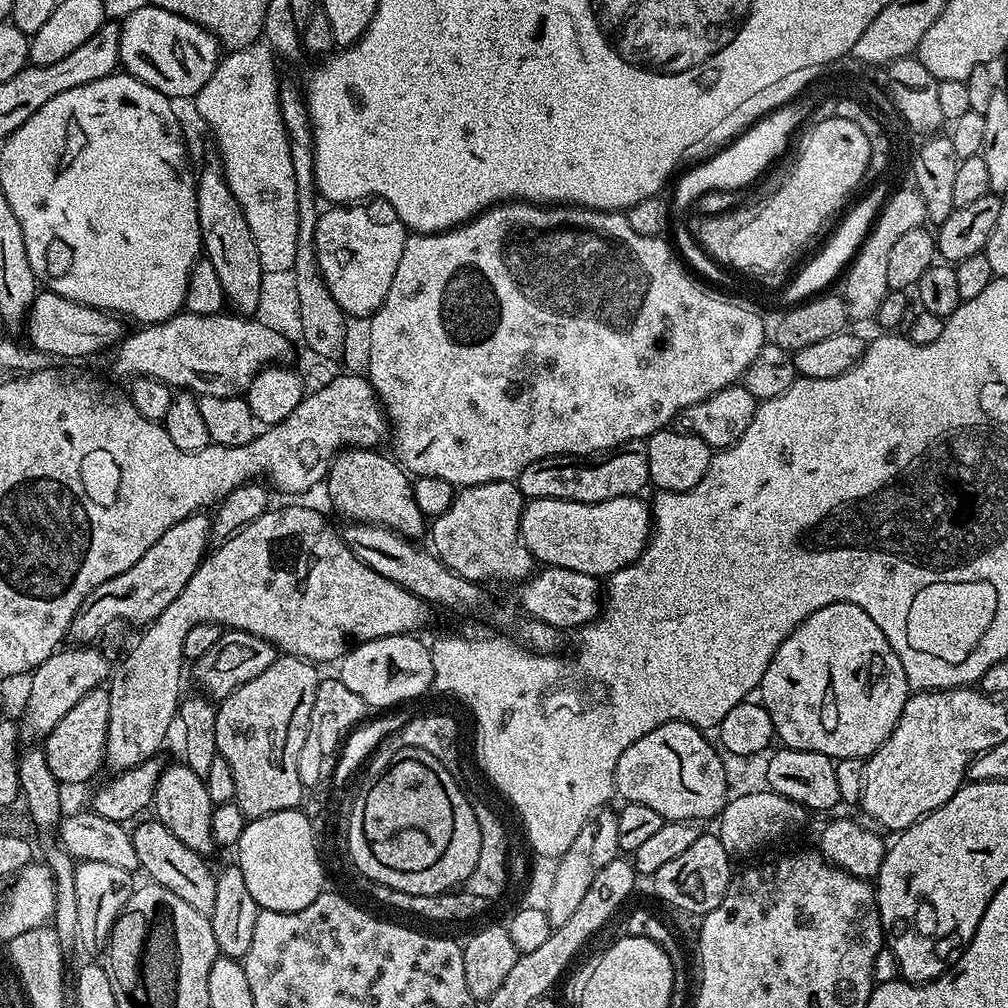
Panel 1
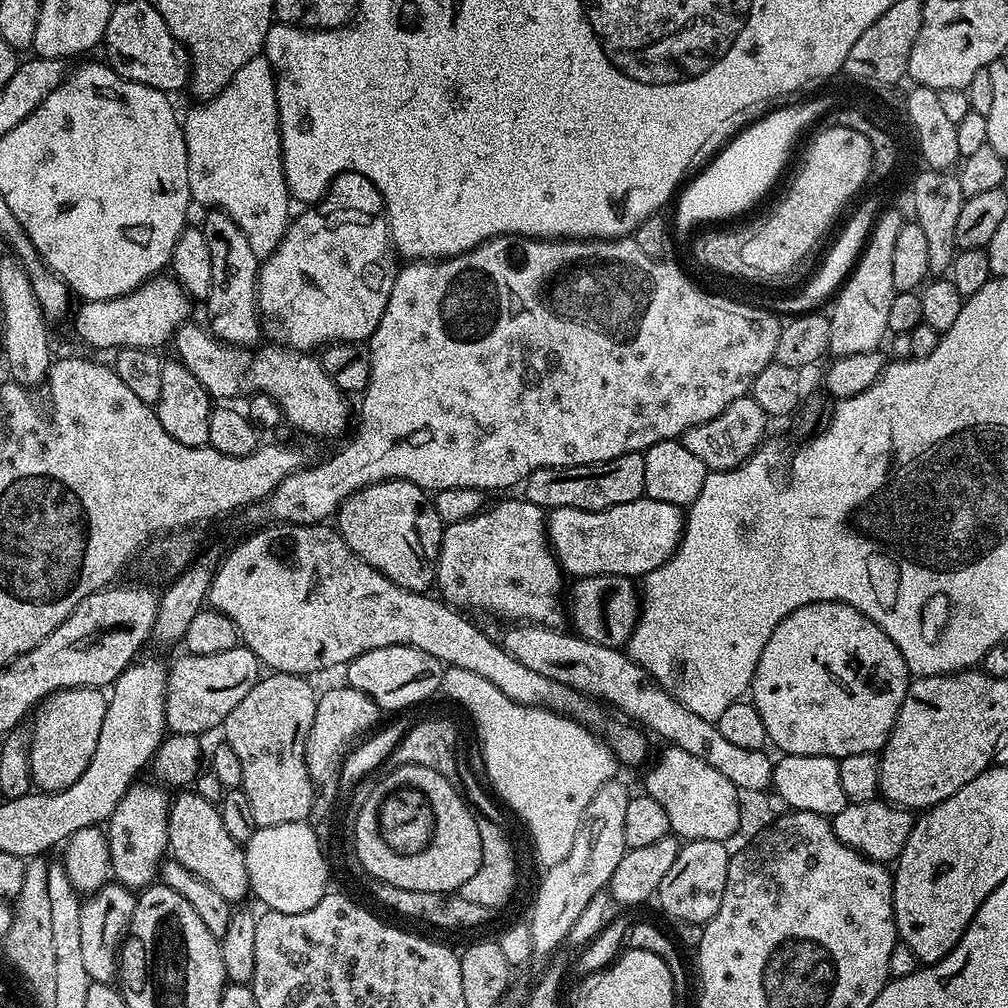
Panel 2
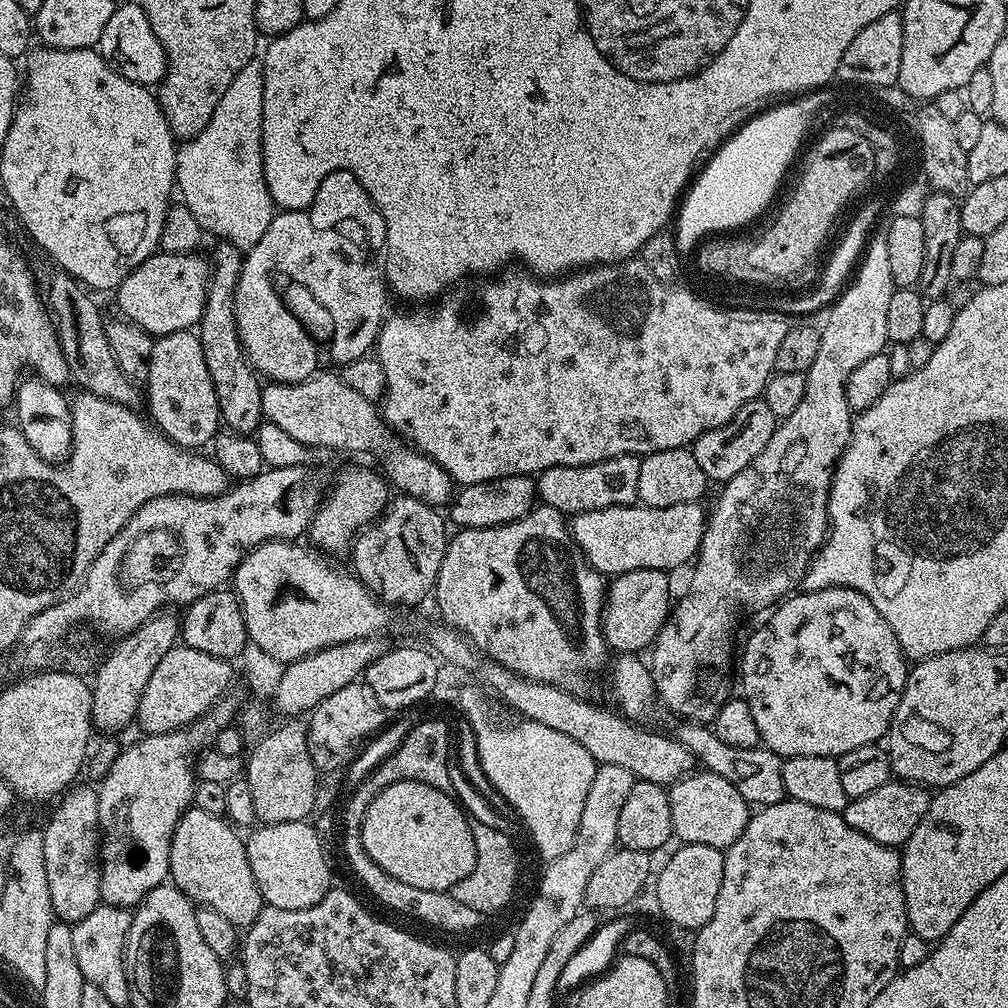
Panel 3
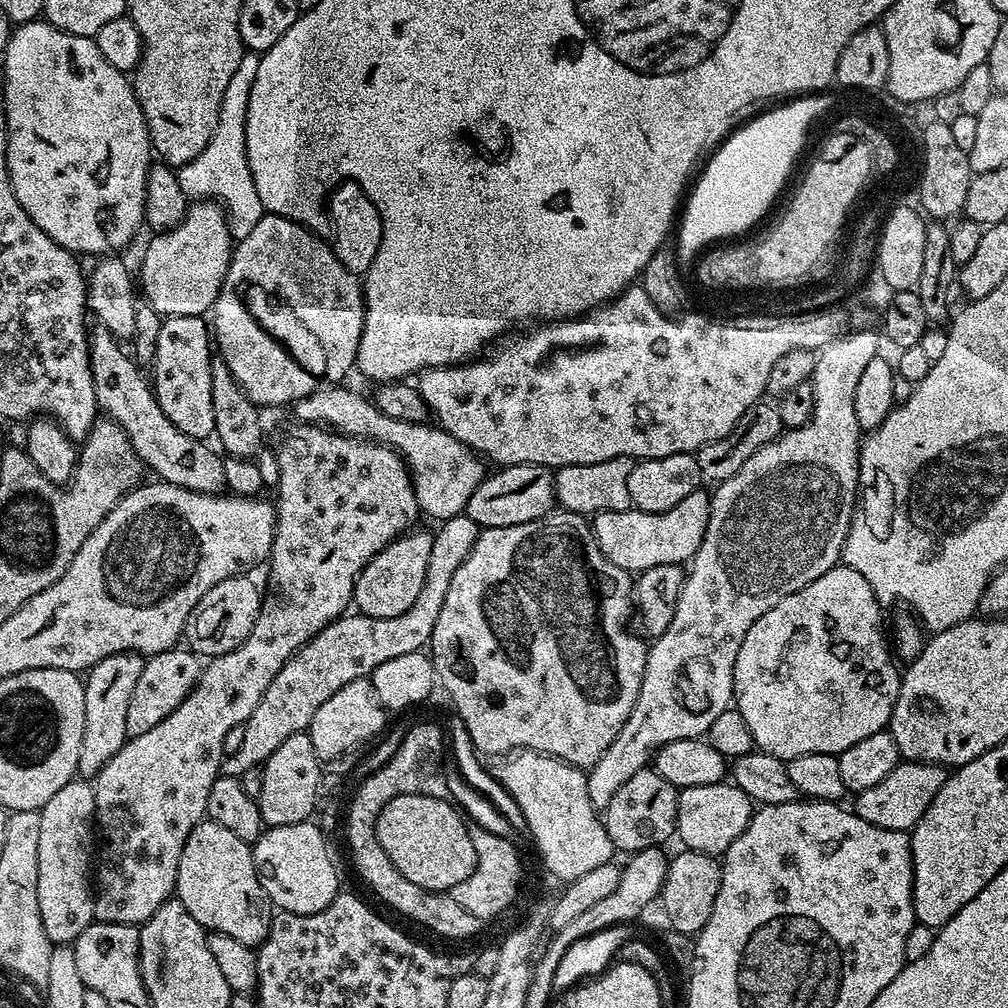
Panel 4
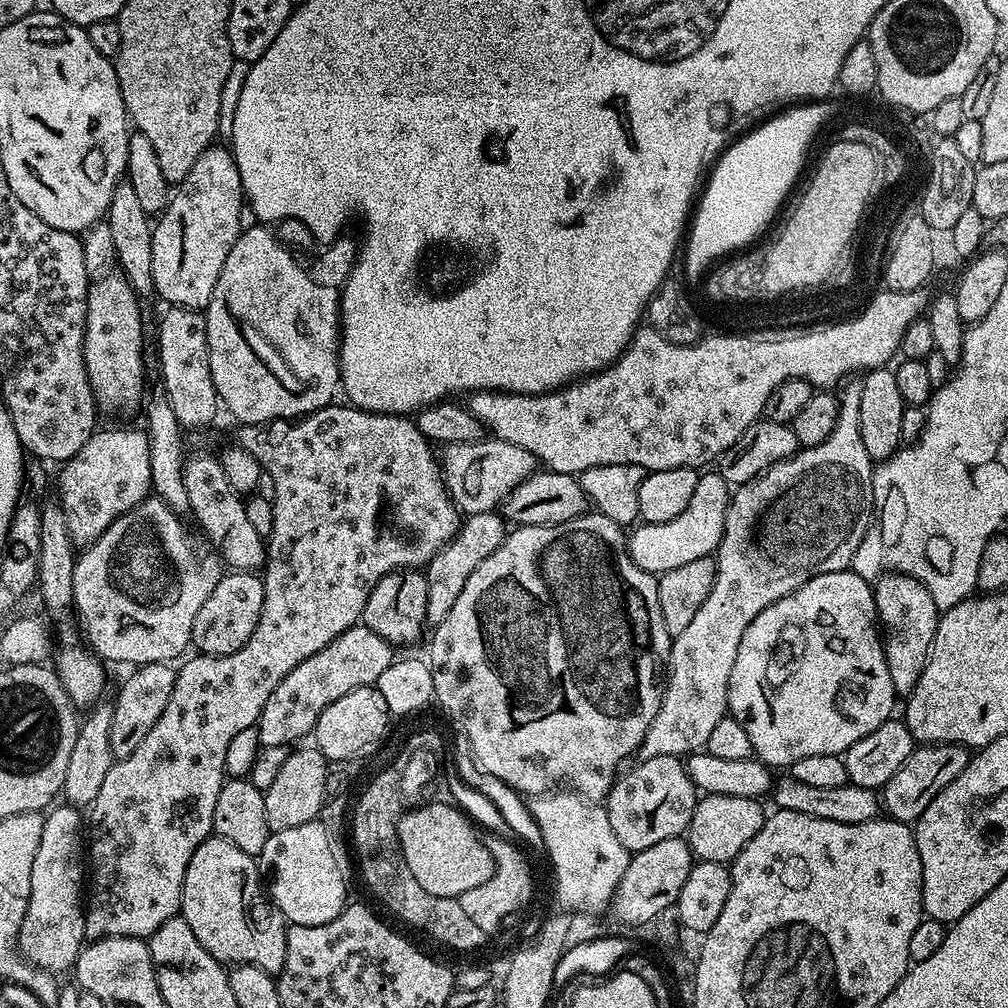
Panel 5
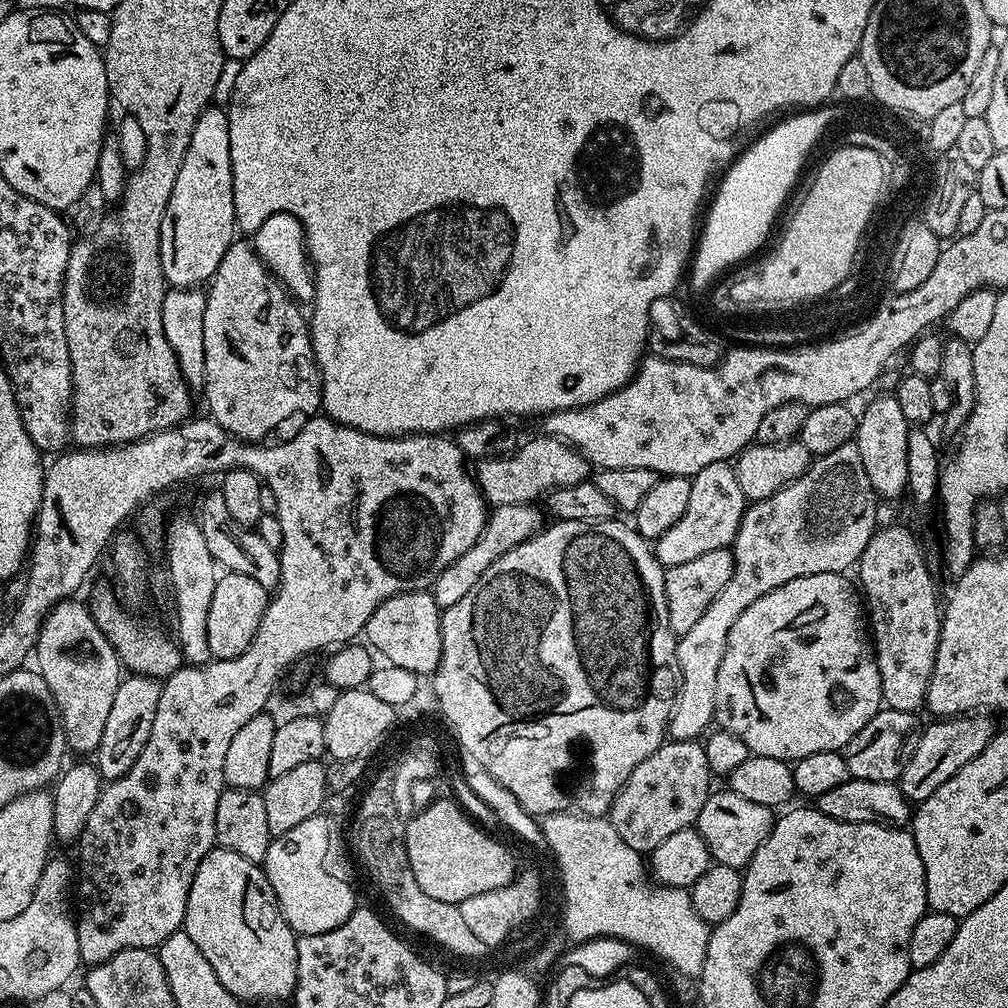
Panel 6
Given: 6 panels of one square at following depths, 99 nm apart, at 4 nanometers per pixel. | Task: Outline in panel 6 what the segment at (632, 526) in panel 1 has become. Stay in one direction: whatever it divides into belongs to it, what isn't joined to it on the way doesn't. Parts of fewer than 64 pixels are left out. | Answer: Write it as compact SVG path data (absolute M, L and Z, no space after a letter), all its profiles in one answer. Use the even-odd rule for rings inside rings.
M729 461L714 462L706 466L697 476L691 477L690 506L686 506L686 514L666 530L654 542L654 551L658 562L665 569L682 566L682 562L691 562L709 550L728 548L738 534L738 526L744 517L746 501L742 494L742 486L738 486L735 467Z

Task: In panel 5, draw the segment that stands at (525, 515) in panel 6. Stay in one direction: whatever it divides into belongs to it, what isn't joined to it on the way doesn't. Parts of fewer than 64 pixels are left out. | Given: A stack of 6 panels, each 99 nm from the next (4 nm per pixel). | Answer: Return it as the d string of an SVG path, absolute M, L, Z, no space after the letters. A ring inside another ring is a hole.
M493 510L463 517L461 526L453 536L452 541L449 544L444 544L442 550L438 550L438 554L434 554L434 558L426 566L426 575L428 577L427 623L429 625L440 624L442 618L446 618L446 614L450 614L454 602L458 602L458 594L462 594L462 586L466 586L466 578L470 578L470 574L474 574L474 570L478 570L478 566L482 562L486 562L486 558L490 558L490 554L494 554L494 550L498 550L498 546L502 546L505 535L506 521L499 511Z

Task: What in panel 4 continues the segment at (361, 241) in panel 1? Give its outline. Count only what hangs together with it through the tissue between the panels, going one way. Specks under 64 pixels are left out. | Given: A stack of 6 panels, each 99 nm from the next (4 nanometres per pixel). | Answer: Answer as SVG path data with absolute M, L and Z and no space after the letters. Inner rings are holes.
M265 214L246 234L246 238L235 241L232 250L232 261L226 270L226 278L220 287L220 293L215 304L210 309L210 328L214 333L214 344L218 349L219 359L226 362L230 374L238 382L238 386L253 400L261 409L280 408L283 404L295 406L295 404L307 396L319 391L325 386L336 386L348 371L356 368L356 355L358 346L364 330L364 289L359 275L351 273L343 266L342 262L335 256L333 249L320 241L321 237L317 233L307 229L302 224L295 224L290 218L285 216L273 216Z

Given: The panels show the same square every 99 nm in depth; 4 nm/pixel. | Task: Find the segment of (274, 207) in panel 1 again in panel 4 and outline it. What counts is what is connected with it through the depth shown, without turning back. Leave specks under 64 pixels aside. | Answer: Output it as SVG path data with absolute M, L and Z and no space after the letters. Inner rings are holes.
M245 51L242 62L238 62L238 70L234 70L226 85L226 94L222 94L218 126L214 126L214 134L210 134L206 150L176 172L182 190L193 201L211 200L219 204L233 241L246 238L246 234L250 234L250 230L254 230L266 214L262 198L258 198L258 189L254 186L254 174L250 174L250 162L246 158L246 106L250 106L250 90L258 74L259 61L257 53Z

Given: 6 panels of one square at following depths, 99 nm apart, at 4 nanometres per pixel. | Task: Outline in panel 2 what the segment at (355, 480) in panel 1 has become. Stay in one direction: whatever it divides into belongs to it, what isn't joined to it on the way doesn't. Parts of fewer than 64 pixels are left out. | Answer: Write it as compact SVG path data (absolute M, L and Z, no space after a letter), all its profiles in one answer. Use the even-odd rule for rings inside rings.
M379 480L376 484L367 484L365 488L359 488L352 496L347 496L336 509L334 527L354 554L361 556L370 566L374 566L374 570L378 570L398 586L409 588L411 592L424 592L433 587L436 560L440 556L440 543L446 525L438 518L429 493L414 482Z

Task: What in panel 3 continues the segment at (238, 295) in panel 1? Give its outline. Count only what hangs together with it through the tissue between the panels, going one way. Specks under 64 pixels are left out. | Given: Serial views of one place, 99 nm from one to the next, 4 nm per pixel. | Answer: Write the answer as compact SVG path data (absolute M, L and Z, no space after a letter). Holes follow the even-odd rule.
M220 240L217 245L212 256L210 255L206 302L198 325L198 335L202 342L202 358L206 358L206 370L210 370L210 378L214 382L214 394L218 398L221 421L233 432L252 434L255 433L255 428L262 424L264 411L262 410L262 380L248 362L234 314L234 294L244 257L240 249L228 240Z

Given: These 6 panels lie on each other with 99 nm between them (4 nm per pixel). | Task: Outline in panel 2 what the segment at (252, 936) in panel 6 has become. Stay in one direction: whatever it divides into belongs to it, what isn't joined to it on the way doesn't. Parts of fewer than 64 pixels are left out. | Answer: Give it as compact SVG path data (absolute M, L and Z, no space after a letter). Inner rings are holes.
M180 790L171 797L168 805L168 852L186 870L198 874L202 882L214 886L222 898L236 902L249 895L248 871L244 848L230 838L226 826L222 826L220 809L215 803L199 796L194 790Z

